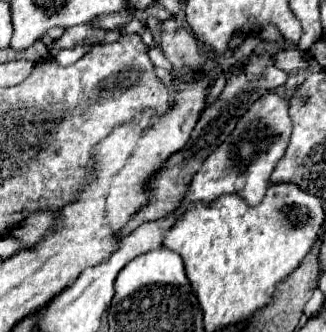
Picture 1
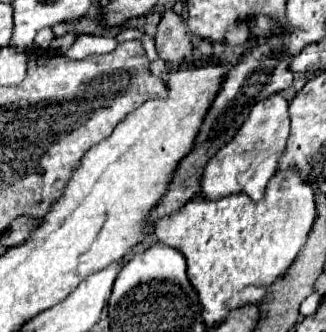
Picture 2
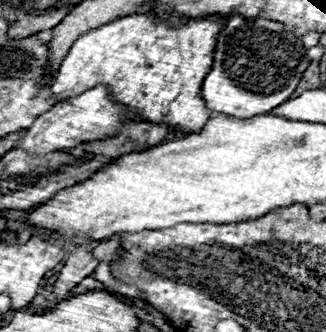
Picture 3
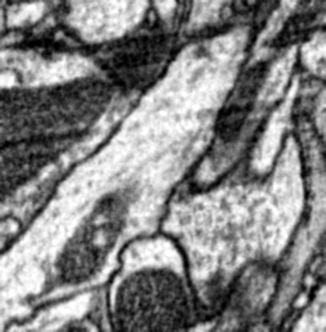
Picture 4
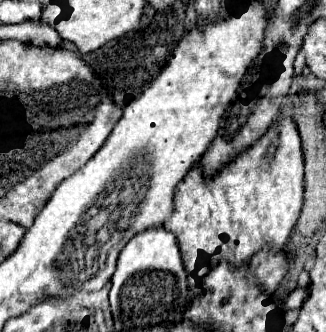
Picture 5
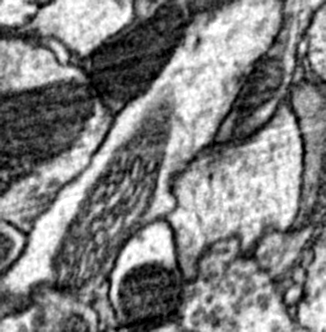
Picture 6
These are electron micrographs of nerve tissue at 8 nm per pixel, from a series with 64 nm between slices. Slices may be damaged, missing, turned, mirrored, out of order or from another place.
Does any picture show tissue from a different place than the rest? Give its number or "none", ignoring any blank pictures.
none

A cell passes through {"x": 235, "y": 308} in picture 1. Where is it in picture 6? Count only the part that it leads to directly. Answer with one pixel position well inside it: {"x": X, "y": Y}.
{"x": 253, "y": 184}

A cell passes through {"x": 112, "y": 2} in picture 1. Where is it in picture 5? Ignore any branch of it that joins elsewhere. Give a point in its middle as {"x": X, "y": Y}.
{"x": 12, "y": 12}

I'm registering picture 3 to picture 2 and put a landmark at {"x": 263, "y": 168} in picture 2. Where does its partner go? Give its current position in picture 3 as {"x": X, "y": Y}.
{"x": 86, "y": 102}

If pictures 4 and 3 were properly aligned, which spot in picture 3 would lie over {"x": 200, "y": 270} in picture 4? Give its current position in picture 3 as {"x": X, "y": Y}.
{"x": 198, "y": 61}

